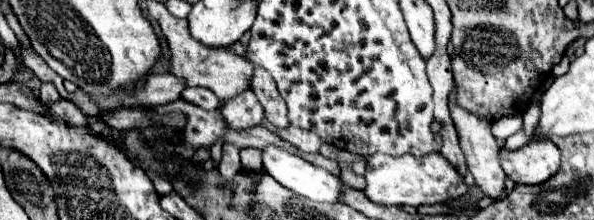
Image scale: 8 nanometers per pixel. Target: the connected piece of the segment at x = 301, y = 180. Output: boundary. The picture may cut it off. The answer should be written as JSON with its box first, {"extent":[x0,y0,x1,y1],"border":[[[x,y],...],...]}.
{"extent":[261,146,339,202],"border":[[[267,146],[261,150],[263,168],[281,186],[311,198],[315,202],[337,202],[339,180],[323,168],[317,168],[297,154],[287,152],[281,146]]]}

